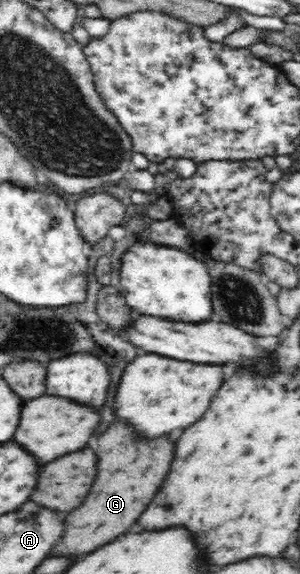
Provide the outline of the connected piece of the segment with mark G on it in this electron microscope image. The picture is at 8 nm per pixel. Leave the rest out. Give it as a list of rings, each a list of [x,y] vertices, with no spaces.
[[[125,423],[111,425],[105,433],[99,435],[97,441],[99,441],[99,447],[97,447],[95,483],[89,495],[85,497],[85,503],[81,503],[79,509],[63,515],[65,535],[51,549],[51,555],[55,557],[83,555],[83,553],[95,551],[97,547],[125,533],[125,529],[129,529],[145,511],[145,507],[151,503],[173,459],[173,443],[167,437],[151,439],[151,441],[137,439]]]

